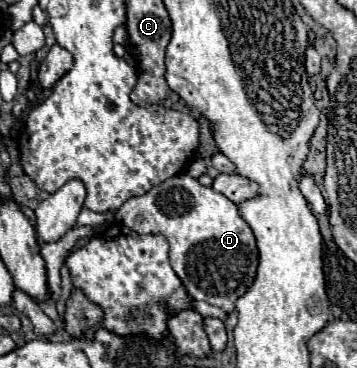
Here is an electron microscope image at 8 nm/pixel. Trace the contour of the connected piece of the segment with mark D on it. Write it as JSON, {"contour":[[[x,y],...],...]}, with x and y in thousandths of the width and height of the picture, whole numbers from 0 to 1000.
{"contour":[[[490,476],[406,530],[356,541],[322,573],[322,601],[395,639],[457,633],[473,655],[479,726],[546,818],[574,818],[647,851],[658,818],[714,758],[725,682],[703,617],[681,601],[653,546],[591,508],[569,508],[529,476]]]}

